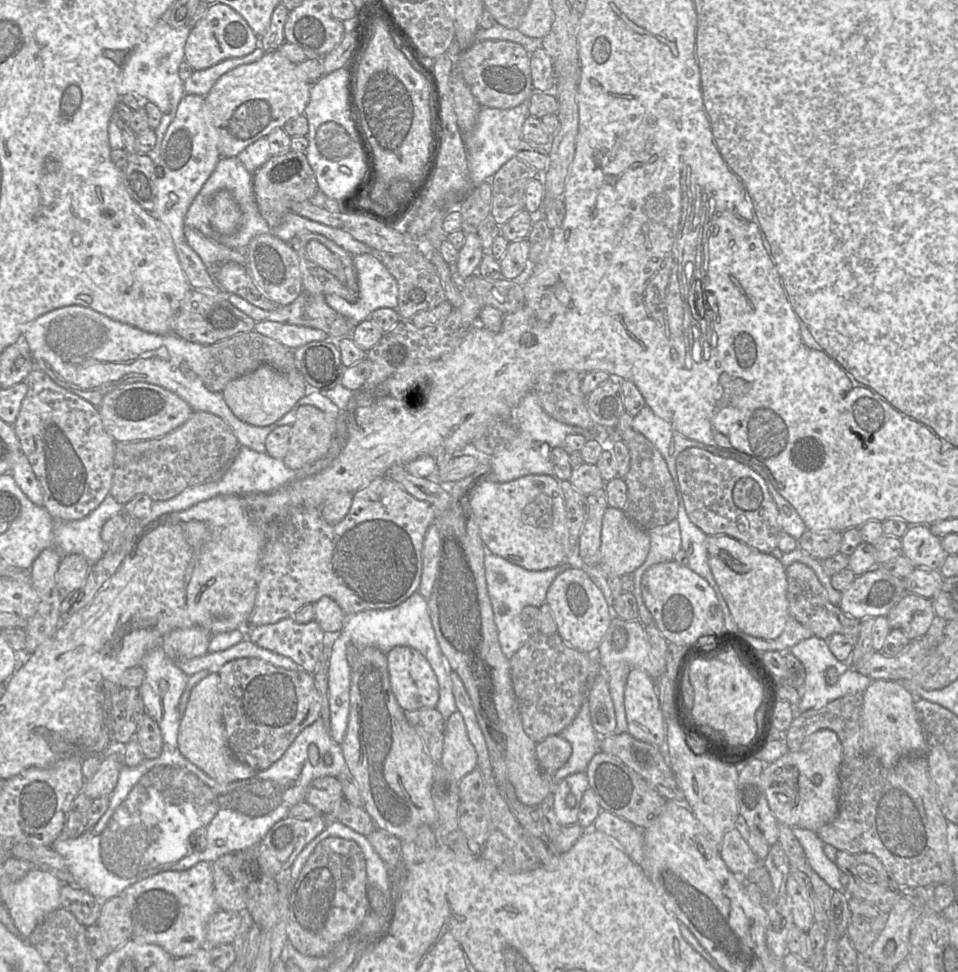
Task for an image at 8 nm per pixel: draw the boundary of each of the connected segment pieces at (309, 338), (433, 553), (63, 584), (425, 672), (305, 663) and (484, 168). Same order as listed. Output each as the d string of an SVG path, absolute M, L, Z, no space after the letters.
M303 319L300 321L299 326L274 321L260 321L256 322L254 332L272 338L292 349L314 341L331 342L338 346L341 338L333 338L322 330L304 326Z
M432 523L424 540L423 568L418 593L428 600L438 572L438 557L440 556L441 536L437 525Z
M70 554L61 558L55 575L56 588L61 599L84 585L90 567L86 559L79 554Z
M396 646L386 654L391 689L404 711L436 708L439 683L428 660L416 649Z
M289 617L274 624L261 626L248 625L242 628L246 632L246 639L264 649L290 658L310 674L315 672L326 637L326 634L315 620L305 624L300 624L297 623L293 617Z
M528 102L511 109L480 109L475 127L465 136L469 176L473 187L490 181L506 162L516 156L517 147L522 140L522 127L528 115Z

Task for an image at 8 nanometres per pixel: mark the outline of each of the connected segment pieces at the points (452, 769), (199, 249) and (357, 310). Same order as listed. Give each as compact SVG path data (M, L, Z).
M459 711L446 720L440 764L457 781L477 768L477 752L469 740L463 716Z
M187 226L184 228L184 234L188 245L199 255L214 278L215 271L221 263L233 261L245 265L245 251L229 248Z
M371 254L354 255L353 265L359 288L358 300L350 303L336 294L329 294L325 298L327 304L348 319L354 326L369 319L370 315L377 309L396 309L398 306L398 284L381 261Z

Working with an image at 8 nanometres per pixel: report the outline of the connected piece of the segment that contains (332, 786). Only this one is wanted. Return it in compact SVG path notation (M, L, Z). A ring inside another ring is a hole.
M320 777L308 788L305 802L315 807L322 815L333 815L344 800L342 784L338 777Z

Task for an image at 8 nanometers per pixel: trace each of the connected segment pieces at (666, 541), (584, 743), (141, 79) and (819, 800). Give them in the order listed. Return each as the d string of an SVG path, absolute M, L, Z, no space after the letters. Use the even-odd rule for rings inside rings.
M676 519L664 526L657 527L648 532L650 548L645 562L636 569L633 574L634 591L639 611L638 620L644 625L654 624L653 617L642 597L641 581L644 573L653 565L672 561L677 552L681 549L681 534L679 523Z
M586 699L572 723L558 735L570 743L572 753L568 761L551 778L554 786L574 773L585 772L593 756L600 752L602 737L592 726Z
M160 19L146 38L129 54L120 73L118 85L120 100L121 96L126 94L138 94L154 103L162 113L160 124L154 130L156 135L155 146L146 154L156 166L159 163L163 137L175 117L181 99L186 94L184 82L178 74L178 68L185 59L184 48L190 31L189 27L174 29Z
M821 729L808 736L798 751L787 752L773 763L765 764L761 773L763 790L778 824L816 832L835 819L841 760L842 744L838 735L832 730Z

